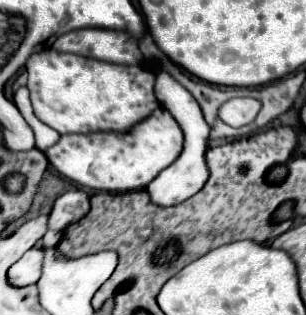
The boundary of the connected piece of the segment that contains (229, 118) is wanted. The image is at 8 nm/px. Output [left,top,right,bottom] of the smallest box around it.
[219,97,261,127]

